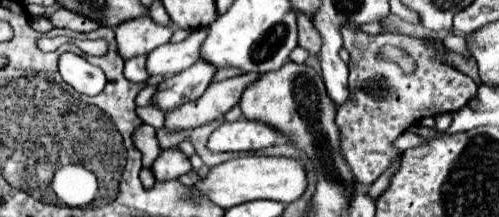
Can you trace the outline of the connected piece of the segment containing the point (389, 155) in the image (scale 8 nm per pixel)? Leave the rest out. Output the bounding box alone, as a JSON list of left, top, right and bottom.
[335,24,477,184]

